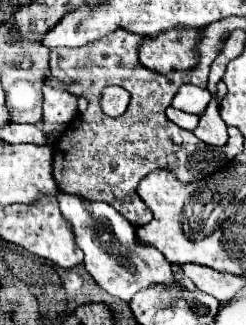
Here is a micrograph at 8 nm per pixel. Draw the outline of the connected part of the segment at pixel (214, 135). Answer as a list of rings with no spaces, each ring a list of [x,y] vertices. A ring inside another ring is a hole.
[[[216,98],[210,100],[208,108],[206,108],[204,114],[200,116],[200,122],[198,122],[194,134],[196,134],[196,138],[200,138],[202,142],[212,144],[212,146],[224,146],[224,144],[226,144],[228,132],[226,132],[224,120],[220,118]]]

